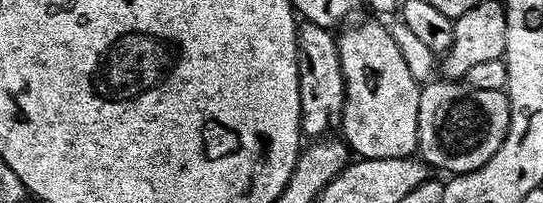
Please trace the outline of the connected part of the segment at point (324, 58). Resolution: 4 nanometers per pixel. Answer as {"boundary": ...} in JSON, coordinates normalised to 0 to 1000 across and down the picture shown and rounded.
{"boundary":[[[558,103],[549,128],[547,251],[551,256],[551,463],[554,468],[554,567],[551,606],[554,655],[565,685],[595,685],[626,631],[632,606],[632,512],[635,507],[635,409],[628,291],[624,286],[624,207],[619,167],[599,133],[584,133],[584,113]]]}

